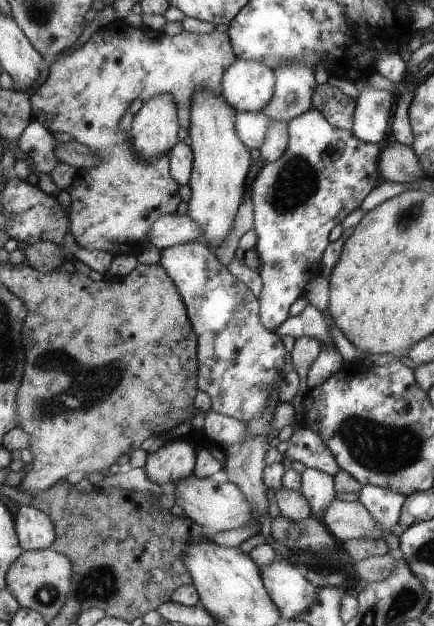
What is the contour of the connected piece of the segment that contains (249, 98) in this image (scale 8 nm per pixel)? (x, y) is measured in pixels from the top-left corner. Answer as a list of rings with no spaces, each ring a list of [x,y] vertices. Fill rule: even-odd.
[[[236,58],[221,73],[219,93],[236,112],[259,112],[271,100],[274,83],[269,67],[253,59]]]

